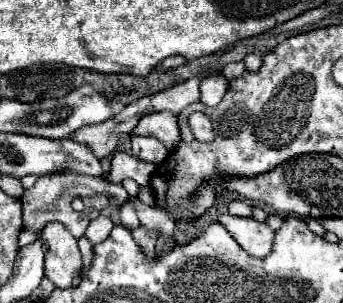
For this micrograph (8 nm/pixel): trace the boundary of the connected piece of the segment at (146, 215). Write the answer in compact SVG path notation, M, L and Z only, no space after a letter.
M135 198L130 200L134 204L134 210L138 216L138 220L142 226L146 228L154 228L160 234L172 238L174 236L174 226L176 220L172 220L172 216L168 216L168 212L164 212L164 208L156 208L156 206L148 206Z

